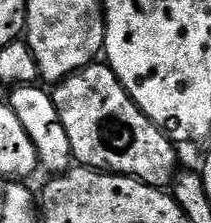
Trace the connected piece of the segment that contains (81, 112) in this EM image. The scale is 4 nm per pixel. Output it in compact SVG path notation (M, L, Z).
M95 61L83 71L68 76L53 88L52 94L56 113L60 113L60 125L68 133L68 145L72 145L74 158L81 166L129 175L159 189L173 184L180 171L179 148L134 104L114 70L105 62Z

